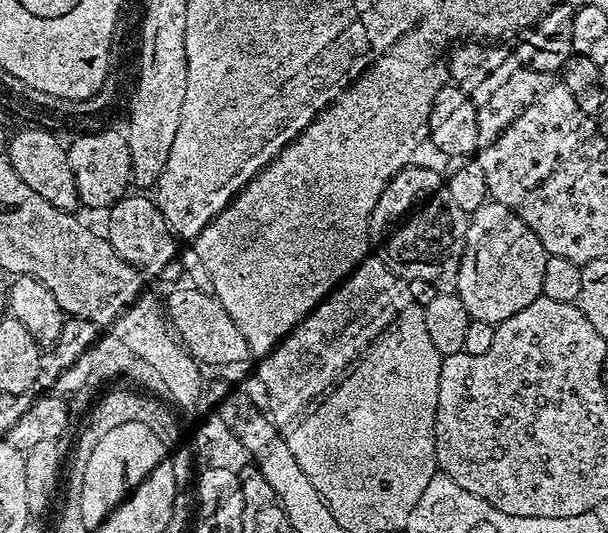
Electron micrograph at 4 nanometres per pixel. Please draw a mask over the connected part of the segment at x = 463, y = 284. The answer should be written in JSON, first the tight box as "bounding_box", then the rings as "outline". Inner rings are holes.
{"bounding_box":[456,199,548,326],"outline":[[[489,199],[469,216],[456,293],[474,321],[498,326],[542,296],[542,275],[548,257],[542,243],[538,243],[538,235],[510,207]]]}

